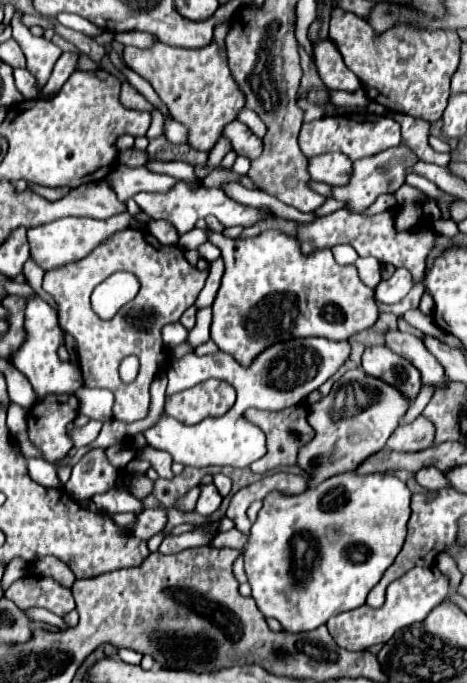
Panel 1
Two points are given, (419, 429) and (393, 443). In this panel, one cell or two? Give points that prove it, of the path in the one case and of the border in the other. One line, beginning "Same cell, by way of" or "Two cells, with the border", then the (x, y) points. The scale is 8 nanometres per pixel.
Same cell, by way of (406, 436)

